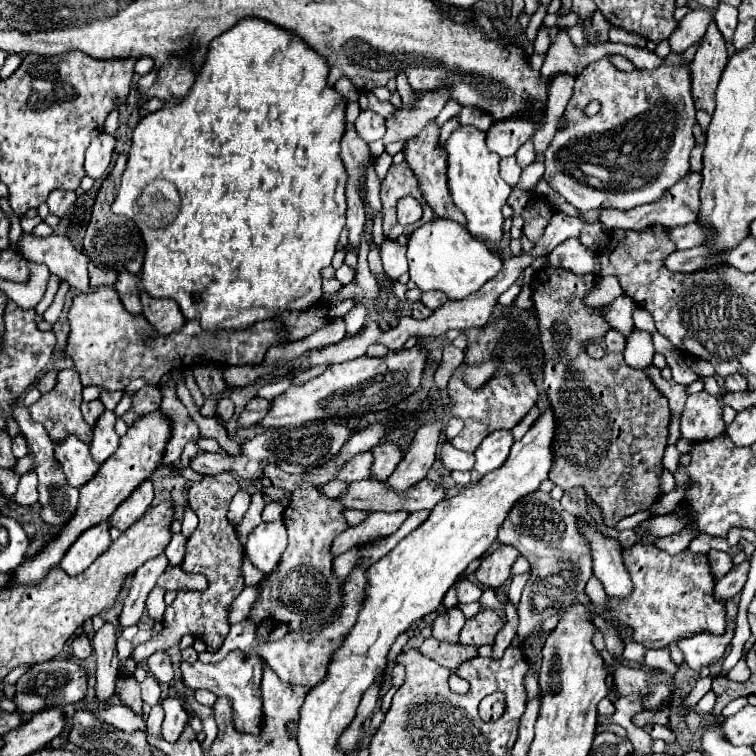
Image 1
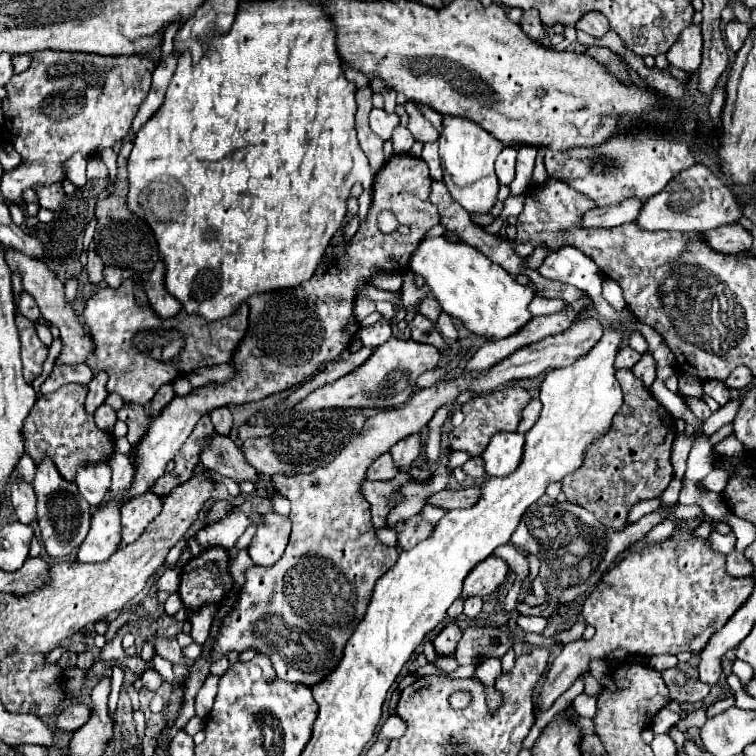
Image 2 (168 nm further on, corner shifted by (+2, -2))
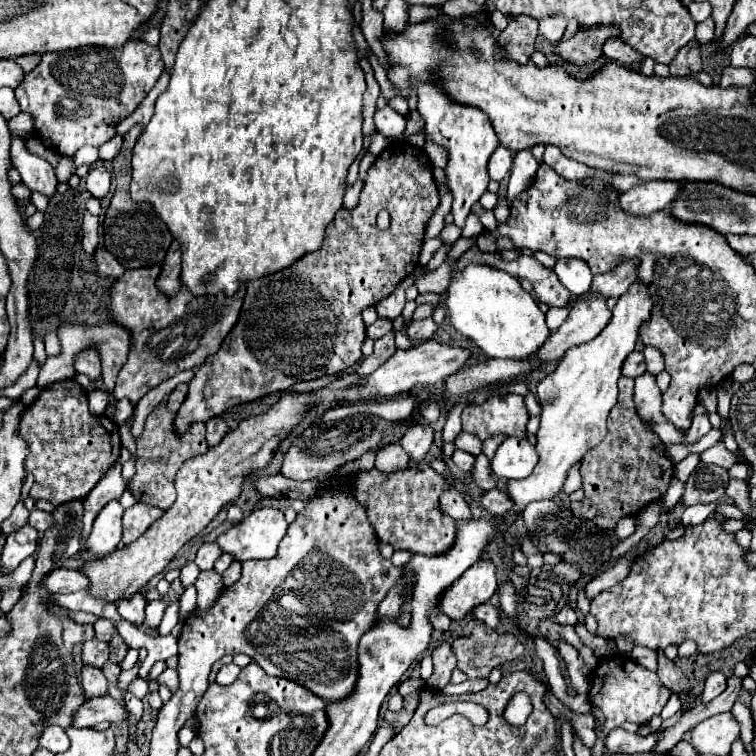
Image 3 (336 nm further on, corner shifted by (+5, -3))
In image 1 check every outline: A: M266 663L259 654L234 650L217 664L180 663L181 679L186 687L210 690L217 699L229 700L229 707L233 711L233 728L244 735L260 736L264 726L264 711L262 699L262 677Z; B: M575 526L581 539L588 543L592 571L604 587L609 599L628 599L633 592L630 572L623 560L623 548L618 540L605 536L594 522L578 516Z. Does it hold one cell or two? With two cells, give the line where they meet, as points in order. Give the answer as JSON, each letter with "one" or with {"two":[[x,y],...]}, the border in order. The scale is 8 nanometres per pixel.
{"A":"one","B":"one"}

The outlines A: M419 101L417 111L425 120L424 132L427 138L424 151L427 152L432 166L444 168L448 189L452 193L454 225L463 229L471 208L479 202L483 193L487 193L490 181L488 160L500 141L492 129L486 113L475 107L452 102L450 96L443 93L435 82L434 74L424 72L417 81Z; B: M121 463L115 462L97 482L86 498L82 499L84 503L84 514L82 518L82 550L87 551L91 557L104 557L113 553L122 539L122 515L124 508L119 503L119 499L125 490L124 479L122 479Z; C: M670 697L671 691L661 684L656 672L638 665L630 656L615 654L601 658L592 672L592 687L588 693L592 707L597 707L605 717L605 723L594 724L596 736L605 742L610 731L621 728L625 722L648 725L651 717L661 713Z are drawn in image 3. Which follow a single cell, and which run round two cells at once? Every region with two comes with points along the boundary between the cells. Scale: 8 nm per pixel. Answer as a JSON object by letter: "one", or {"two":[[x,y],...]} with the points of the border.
{"A":{"two":[[427,140],[430,139],[437,142],[446,151],[447,160],[444,167]]},"B":{"two":[[118,500],[110,501],[94,518],[85,539],[86,550]]},"C":"one"}

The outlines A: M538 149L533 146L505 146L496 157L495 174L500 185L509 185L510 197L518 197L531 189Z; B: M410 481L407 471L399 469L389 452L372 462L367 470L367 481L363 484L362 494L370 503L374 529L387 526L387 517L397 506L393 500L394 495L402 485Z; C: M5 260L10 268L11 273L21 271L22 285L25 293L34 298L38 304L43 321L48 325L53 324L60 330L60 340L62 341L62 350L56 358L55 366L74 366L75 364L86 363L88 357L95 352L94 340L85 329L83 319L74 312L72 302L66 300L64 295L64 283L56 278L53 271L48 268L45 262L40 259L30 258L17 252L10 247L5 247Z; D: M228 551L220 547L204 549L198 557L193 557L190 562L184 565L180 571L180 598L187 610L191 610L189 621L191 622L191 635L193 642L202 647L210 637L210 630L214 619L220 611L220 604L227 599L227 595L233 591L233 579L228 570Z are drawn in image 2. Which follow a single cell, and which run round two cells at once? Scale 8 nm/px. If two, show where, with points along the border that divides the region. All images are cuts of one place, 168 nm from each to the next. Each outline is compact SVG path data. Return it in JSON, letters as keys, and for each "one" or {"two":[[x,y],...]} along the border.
{"A":{"two":[[517,147],[514,175],[509,185]]},"B":{"two":[[399,469],[397,474],[390,479],[367,480]]},"C":"one","D":{"two":[[219,604],[217,602],[204,603],[192,612]]}}

